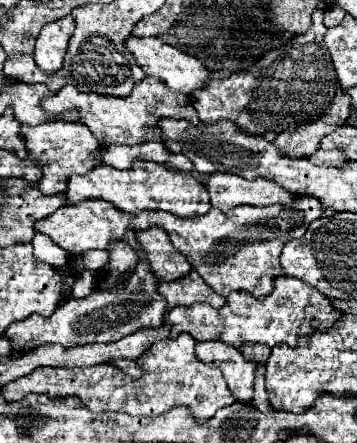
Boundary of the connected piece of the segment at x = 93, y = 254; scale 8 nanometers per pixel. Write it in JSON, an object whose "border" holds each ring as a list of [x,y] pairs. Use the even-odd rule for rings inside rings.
{"border":[[[89,250],[83,254],[83,266],[87,270],[101,270],[101,266],[105,266],[109,260],[109,254],[103,250]]]}

